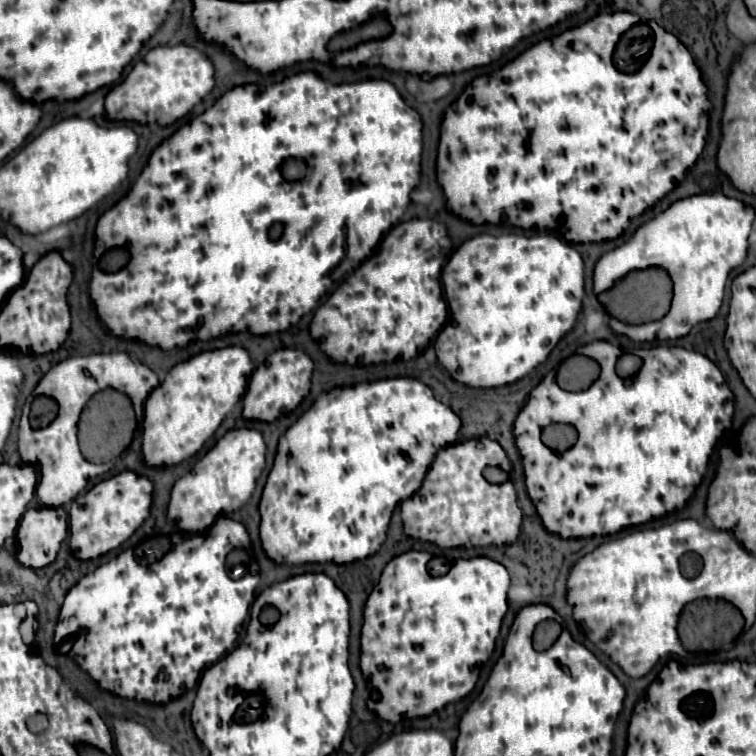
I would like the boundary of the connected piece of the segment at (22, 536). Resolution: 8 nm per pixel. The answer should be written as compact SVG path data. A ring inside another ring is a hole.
M31 507L25 511L19 529L17 559L25 567L45 567L57 553L69 533L69 519L63 507Z

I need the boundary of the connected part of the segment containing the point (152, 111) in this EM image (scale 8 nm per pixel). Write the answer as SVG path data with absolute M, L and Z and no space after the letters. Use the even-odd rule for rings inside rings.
M159 45L153 47L133 71L115 85L105 101L109 119L115 121L139 121L171 125L185 117L215 85L213 61L195 47L189 45Z

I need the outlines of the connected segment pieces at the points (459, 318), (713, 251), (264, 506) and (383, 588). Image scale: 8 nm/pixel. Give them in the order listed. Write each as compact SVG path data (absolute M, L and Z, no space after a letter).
M539 233L539 235L477 235L473 239L467 239L449 259L449 263L443 267L441 279L443 279L443 289L445 289L445 299L451 311L451 319L447 325L441 329L441 333L435 339L435 351L439 363L447 369L447 373L469 387L499 387L499 385L509 385L531 373L539 363L547 359L547 355L553 351L553 347L559 343L559 339L569 333L575 325L575 319L583 307L583 297L585 297L585 273L583 273L583 259L577 249L567 245L563 239L559 239L553 233Z
M701 193L675 201L667 211L637 229L637 233L621 247L605 253L595 265L595 289L611 289L631 269L663 267L673 279L673 303L667 317L651 323L625 325L611 319L615 333L623 333L633 341L679 339L689 333L695 323L713 319L723 303L725 281L731 269L739 267L747 257L749 233L755 221L755 209L721 193Z
M391 377L323 393L279 439L275 465L259 505L263 551L273 561L291 565L341 565L377 553L387 537L395 507L419 489L435 453L459 441L459 429L461 417L437 401L429 385L413 377Z
M407 551L391 559L365 603L361 671L379 693L379 701L375 705L377 715L391 723L427 717L471 693L477 683L477 673L473 673L473 669L489 659L507 613L509 573L501 563L487 557L459 559L447 575L435 577L427 569L429 561L431 555L427 551Z

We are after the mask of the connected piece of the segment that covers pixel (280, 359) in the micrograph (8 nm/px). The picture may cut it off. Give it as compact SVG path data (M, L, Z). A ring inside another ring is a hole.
M279 349L279 351L271 353L267 357L267 361L263 365L259 365L249 379L249 387L247 387L247 393L243 399L243 417L271 423L271 421L291 413L311 389L313 369L315 369L315 365L313 365L311 357L307 353L303 353L301 349Z

